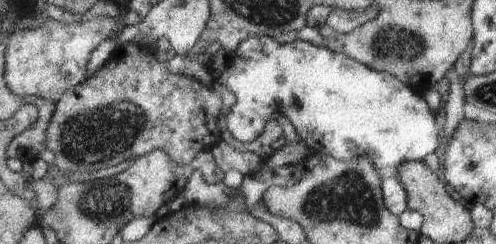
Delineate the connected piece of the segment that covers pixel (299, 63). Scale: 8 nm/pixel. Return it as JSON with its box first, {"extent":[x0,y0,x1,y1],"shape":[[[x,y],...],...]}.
{"extent":[206,36,439,176],"shape":[[[255,36],[243,42],[239,50],[222,46],[216,54],[208,56],[206,62],[217,83],[227,86],[237,95],[236,105],[230,110],[226,122],[231,134],[242,142],[254,142],[266,132],[271,120],[285,116],[312,154],[328,154],[343,162],[359,155],[369,156],[375,168],[391,168],[395,176],[403,162],[423,161],[427,154],[435,152],[439,146],[435,114],[414,88],[403,84],[392,74],[367,68],[327,47],[315,46],[301,39],[282,45],[275,37]]]}

